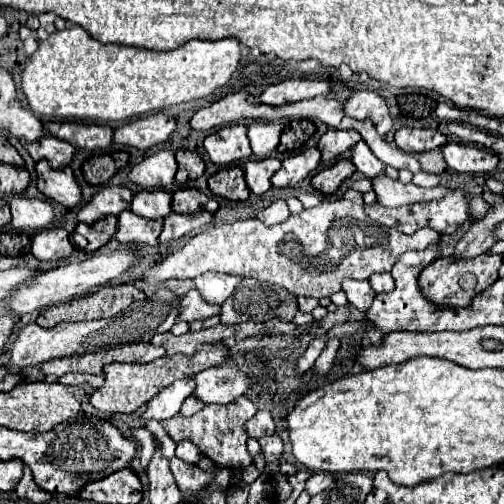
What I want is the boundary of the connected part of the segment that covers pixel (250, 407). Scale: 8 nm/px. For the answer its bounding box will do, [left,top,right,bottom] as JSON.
[163,397,257,467]

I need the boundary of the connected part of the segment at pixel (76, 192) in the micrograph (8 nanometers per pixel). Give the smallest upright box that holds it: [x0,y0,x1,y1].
[35,159,81,207]

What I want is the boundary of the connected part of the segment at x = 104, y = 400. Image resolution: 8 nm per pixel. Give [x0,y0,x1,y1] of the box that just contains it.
[89,343,227,413]

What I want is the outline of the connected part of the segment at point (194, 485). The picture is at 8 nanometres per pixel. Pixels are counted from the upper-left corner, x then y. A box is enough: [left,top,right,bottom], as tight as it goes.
[171,457,219,497]

